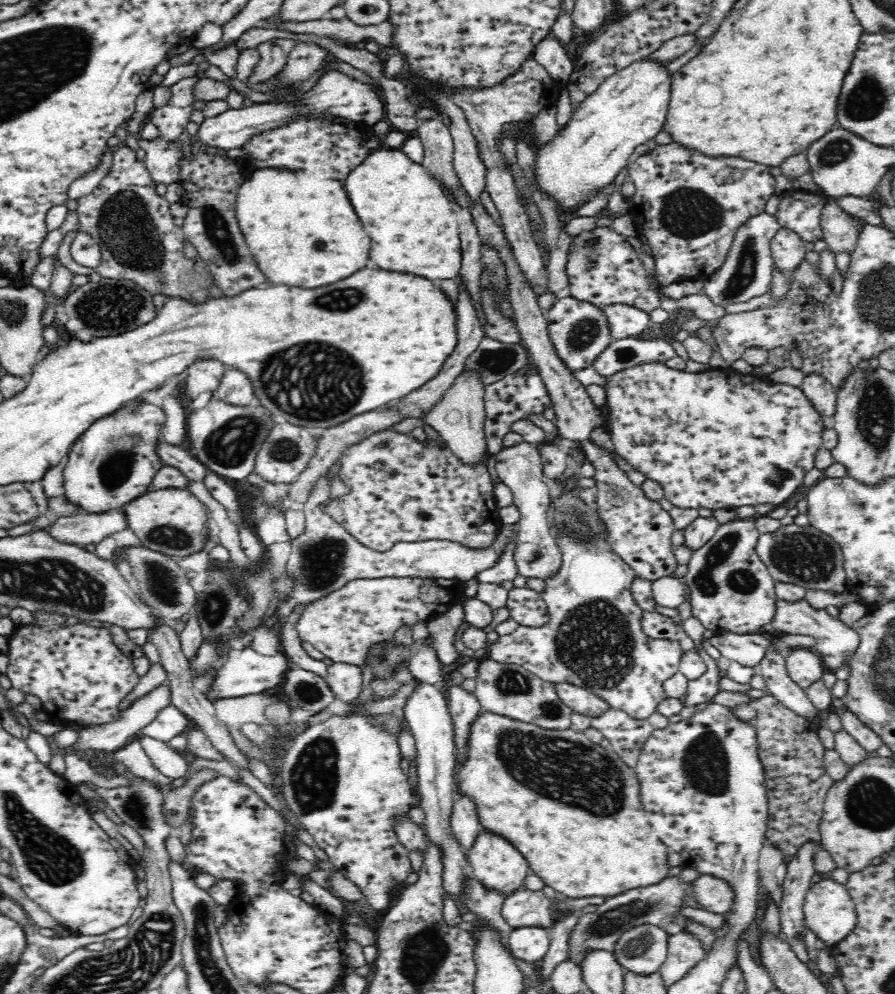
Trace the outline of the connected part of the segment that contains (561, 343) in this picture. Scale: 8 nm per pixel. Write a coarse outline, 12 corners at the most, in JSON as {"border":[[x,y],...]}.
{"border":[[558,298],[550,340],[572,372],[613,341],[604,309]]}

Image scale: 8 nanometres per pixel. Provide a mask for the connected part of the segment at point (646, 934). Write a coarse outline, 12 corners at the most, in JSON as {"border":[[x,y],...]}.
{"border":[[641,925],[621,934],[614,959],[650,976],[664,964],[669,934]]}

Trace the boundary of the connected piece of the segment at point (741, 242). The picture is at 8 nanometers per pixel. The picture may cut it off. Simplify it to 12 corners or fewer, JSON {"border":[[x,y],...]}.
{"border":[[759,212],[736,231],[726,262],[705,281],[716,305],[768,292],[769,242],[780,229]]}

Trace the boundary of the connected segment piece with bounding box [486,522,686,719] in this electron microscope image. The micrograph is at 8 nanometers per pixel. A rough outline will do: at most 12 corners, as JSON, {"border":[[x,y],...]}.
{"border":[[597,532],[486,657],[647,719],[680,642],[642,630],[636,575]]}

